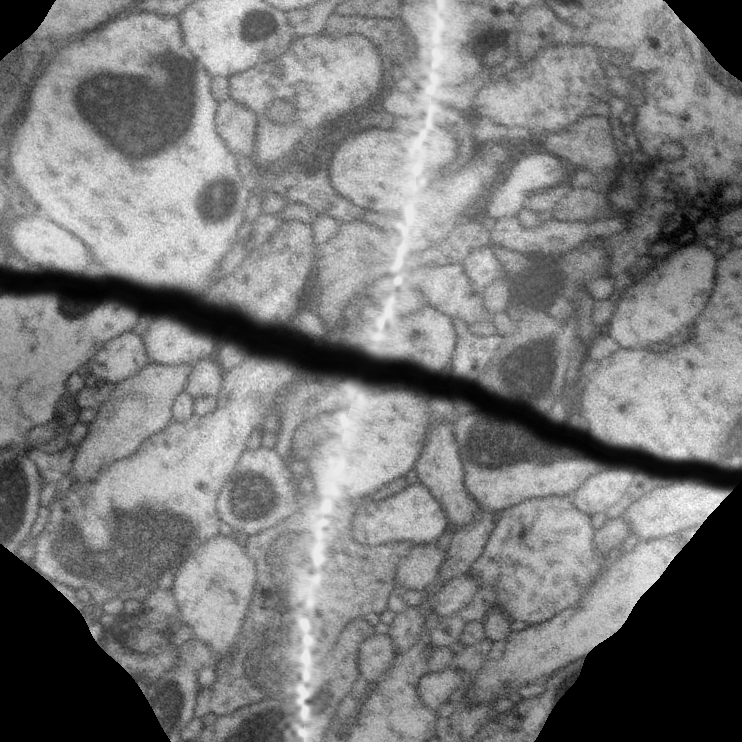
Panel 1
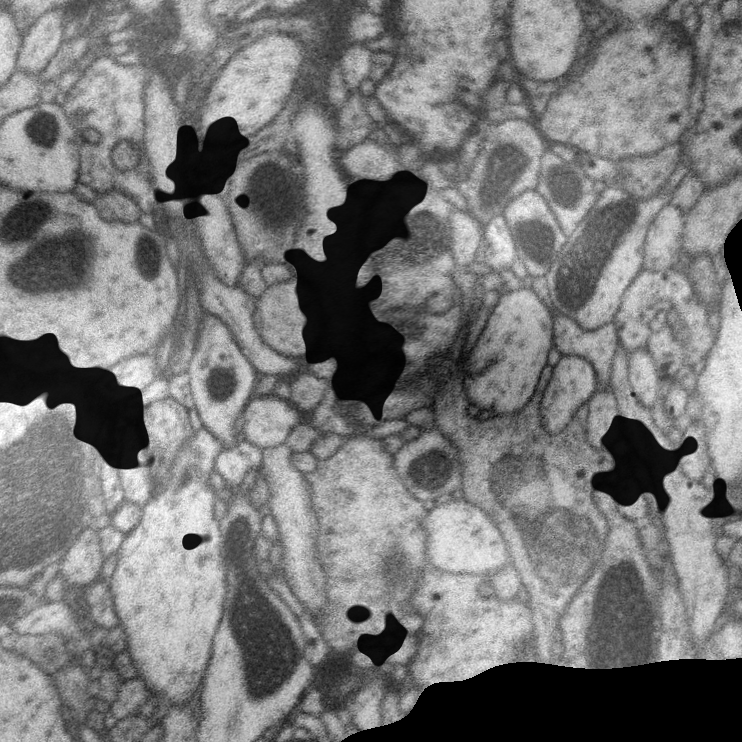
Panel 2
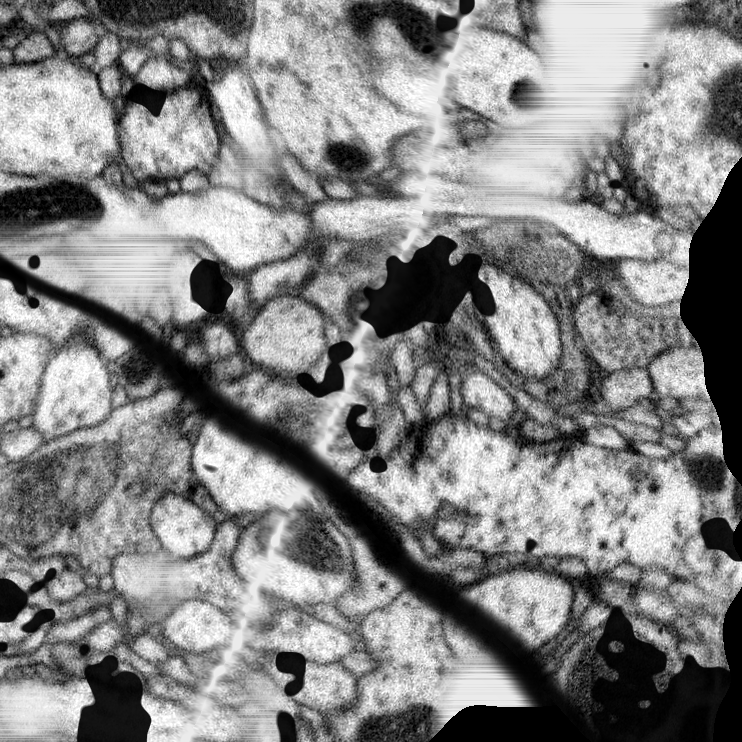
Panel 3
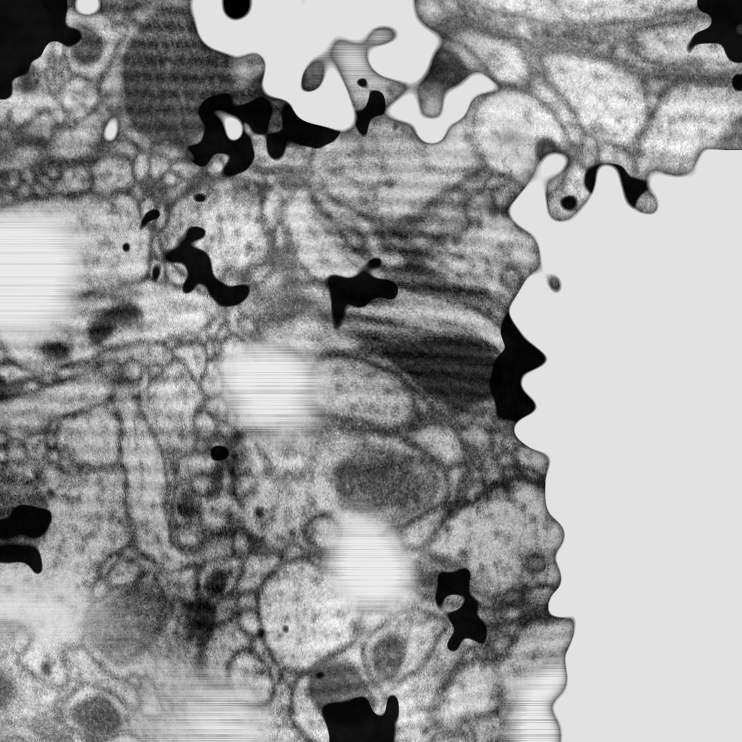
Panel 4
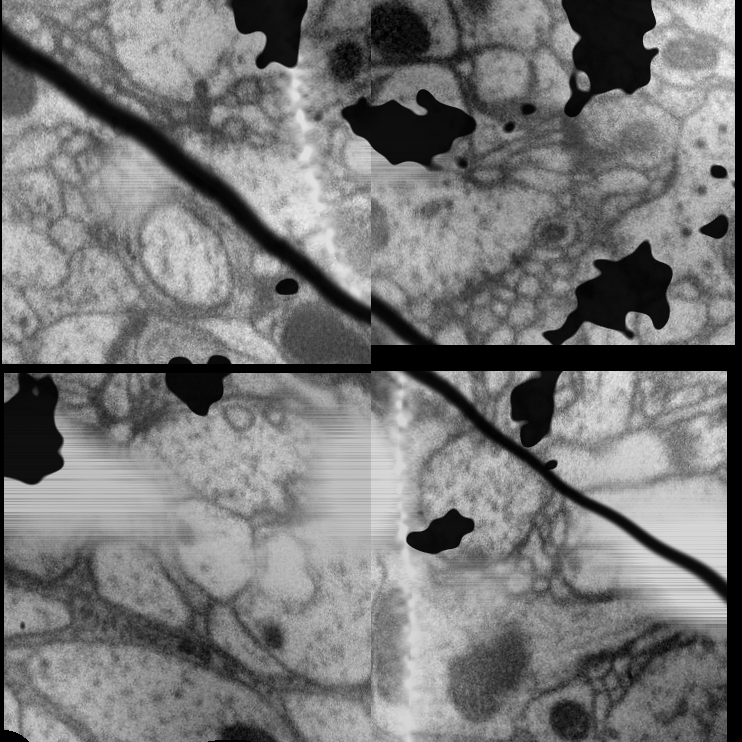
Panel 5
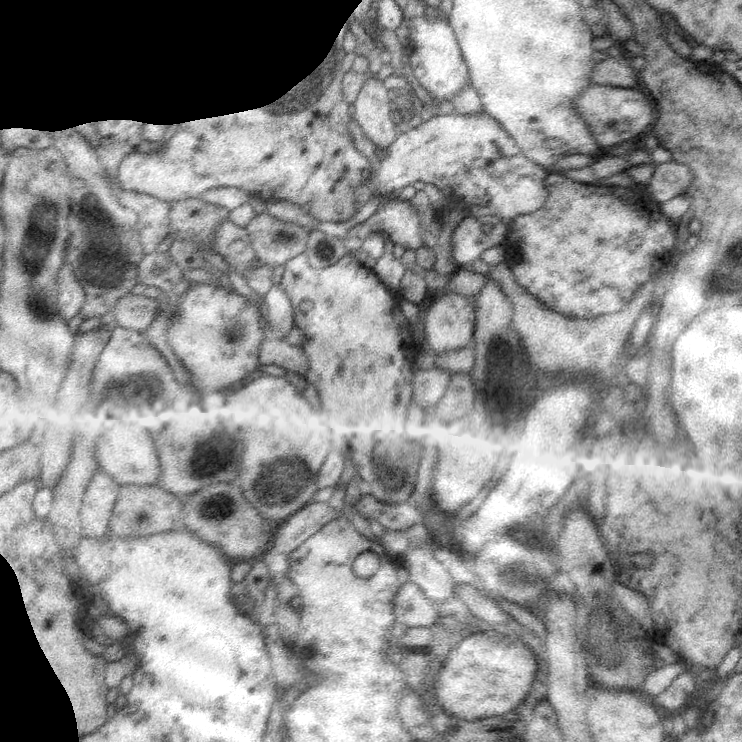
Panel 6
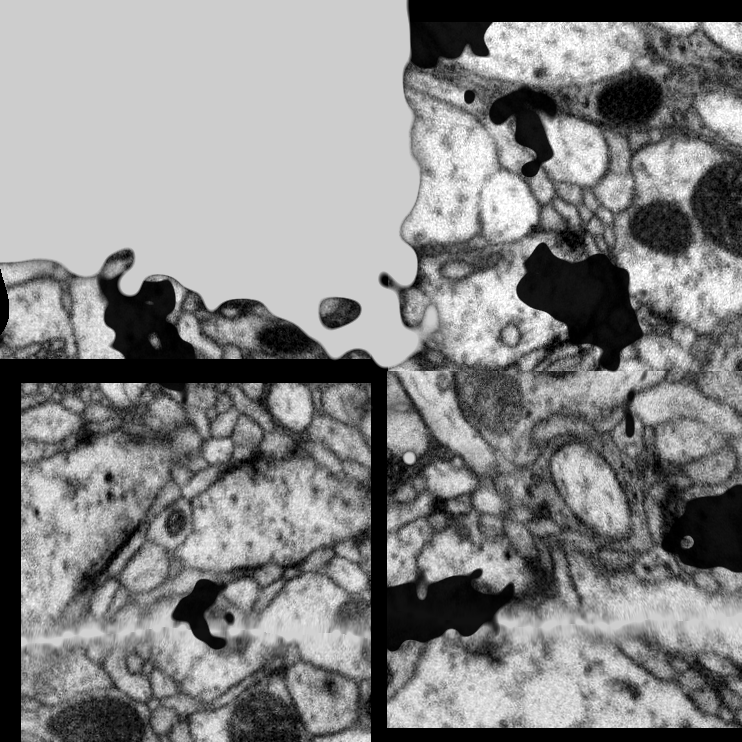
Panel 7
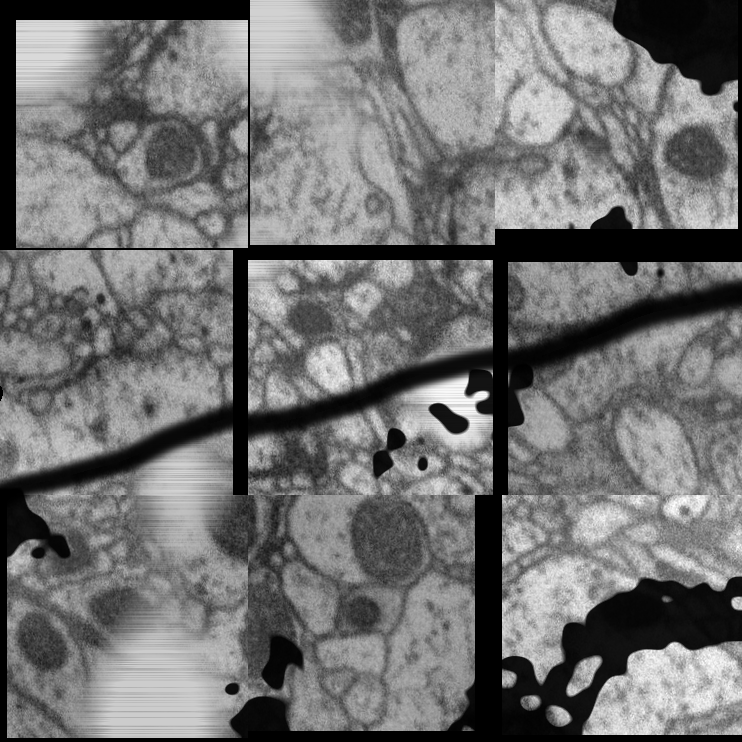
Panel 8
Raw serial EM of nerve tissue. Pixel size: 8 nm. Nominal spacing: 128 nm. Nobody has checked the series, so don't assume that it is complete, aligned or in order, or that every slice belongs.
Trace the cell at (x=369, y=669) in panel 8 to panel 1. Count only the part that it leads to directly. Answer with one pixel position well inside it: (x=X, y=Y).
(x=456, y=594)

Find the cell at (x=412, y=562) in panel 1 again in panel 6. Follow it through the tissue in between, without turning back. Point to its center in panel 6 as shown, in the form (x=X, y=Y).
(x=134, y=311)

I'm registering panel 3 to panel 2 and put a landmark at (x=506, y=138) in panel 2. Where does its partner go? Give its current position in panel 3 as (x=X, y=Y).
(x=427, y=555)

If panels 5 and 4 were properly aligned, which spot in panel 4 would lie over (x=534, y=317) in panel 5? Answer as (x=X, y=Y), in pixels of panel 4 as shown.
(x=183, y=415)

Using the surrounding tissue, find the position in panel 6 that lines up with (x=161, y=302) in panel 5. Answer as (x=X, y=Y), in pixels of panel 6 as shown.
(x=554, y=682)

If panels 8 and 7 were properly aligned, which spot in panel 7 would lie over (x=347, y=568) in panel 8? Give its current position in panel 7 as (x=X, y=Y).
(x=350, y=667)

